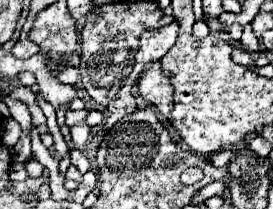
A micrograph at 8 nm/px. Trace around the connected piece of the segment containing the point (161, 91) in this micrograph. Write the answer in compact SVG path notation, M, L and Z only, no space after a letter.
M150 63L148 69L140 75L138 81L138 93L150 101L160 113L172 111L172 85L168 79L164 79L164 73L160 69L160 63Z

